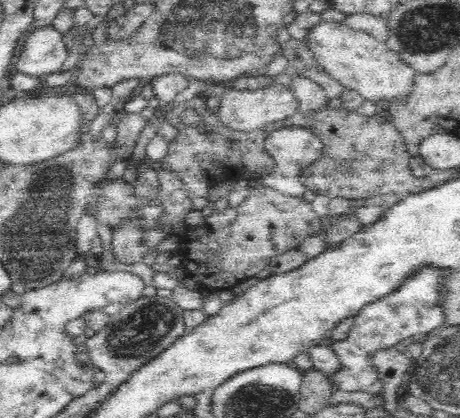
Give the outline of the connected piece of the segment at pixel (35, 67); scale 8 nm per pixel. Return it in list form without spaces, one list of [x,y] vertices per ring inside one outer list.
[[[53,27],[34,31],[22,48],[16,68],[30,76],[44,76],[60,71],[68,59],[69,47],[64,43],[64,35]]]

